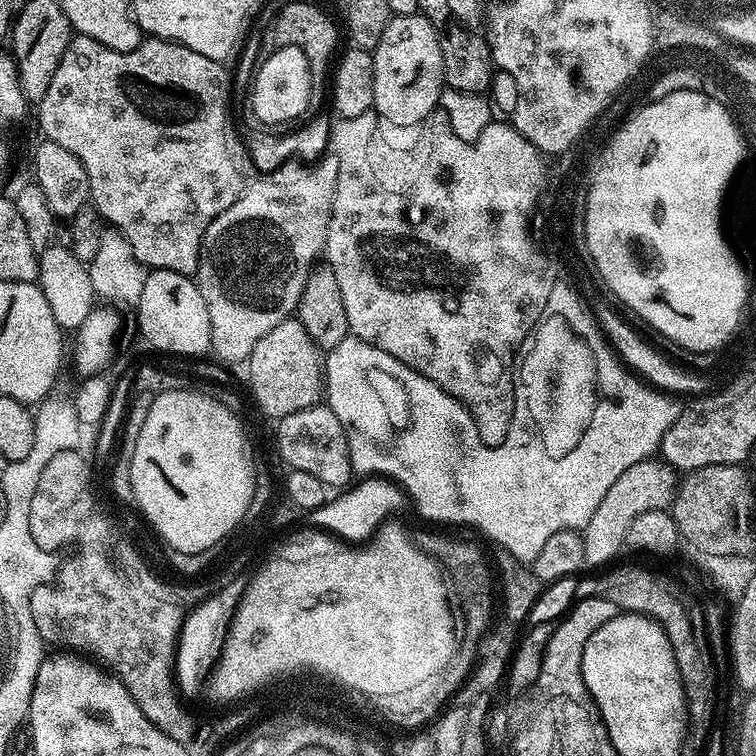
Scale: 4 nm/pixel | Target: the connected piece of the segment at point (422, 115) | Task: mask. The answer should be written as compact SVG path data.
M422 15L393 16L372 53L374 62L374 98L372 106L381 121L389 120L400 128L424 123L440 103L444 82L444 63L440 49L440 32Z

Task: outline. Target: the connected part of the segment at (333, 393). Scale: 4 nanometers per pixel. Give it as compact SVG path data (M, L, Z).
M557 286L550 294L550 302L546 302L546 310L540 321L536 323L534 335L527 348L514 372L516 405L514 406L514 418L510 422L510 430L504 440L493 446L480 439L467 406L457 400L455 396L450 395L445 388L435 384L417 368L411 368L408 364L403 364L398 358L386 354L386 350L377 348L376 345L368 344L366 341L358 339L357 336L349 334L345 340L338 342L338 346L331 348L323 361L322 392L326 397L327 408L334 410L338 422L342 422L344 427L353 473L364 478L387 477L389 480L395 481L404 490L407 499L412 504L416 503L417 510L426 519L437 520L440 524L469 524L470 527L485 532L496 543L494 545L509 551L512 559L519 562L538 560L539 552L551 535L570 530L583 530L590 522L594 510L598 510L602 498L606 498L610 486L614 486L614 482L618 482L621 474L630 470L630 466L634 466L634 462L642 462L657 455L666 430L670 430L670 426L674 426L674 422L680 417L682 404L681 401L676 401L679 399L653 387L641 379L636 372L625 367L620 357L613 351L612 345L609 344L608 340L602 338L593 317L587 317L584 308L581 308L580 303L577 303L576 296L560 286Z

